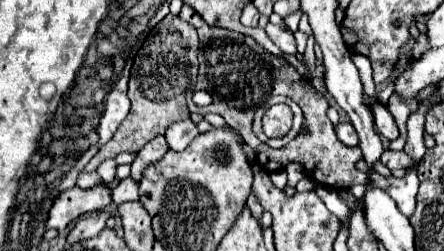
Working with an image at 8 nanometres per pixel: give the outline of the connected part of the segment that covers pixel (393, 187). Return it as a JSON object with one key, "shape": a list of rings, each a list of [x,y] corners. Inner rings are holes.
{"shape":[[[406,173],[402,179],[396,177],[382,177],[382,175],[374,175],[372,177],[374,183],[378,183],[398,205],[400,213],[406,215],[408,219],[414,215],[416,211],[416,193],[418,193],[418,177],[416,173]]]}

